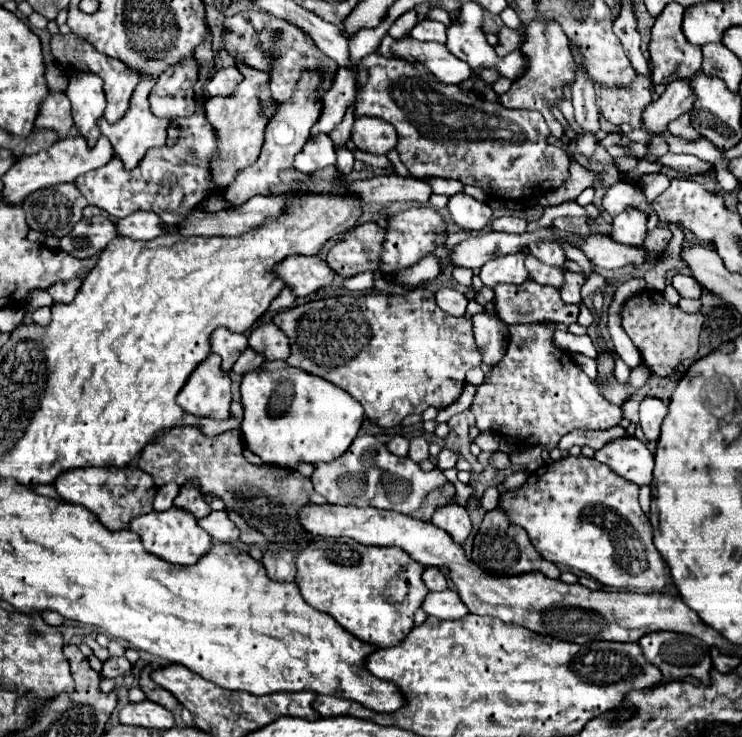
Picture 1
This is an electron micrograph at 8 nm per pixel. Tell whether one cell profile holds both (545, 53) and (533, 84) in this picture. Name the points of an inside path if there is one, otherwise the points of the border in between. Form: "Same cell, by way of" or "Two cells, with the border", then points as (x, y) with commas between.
Same cell, by way of (539, 70)

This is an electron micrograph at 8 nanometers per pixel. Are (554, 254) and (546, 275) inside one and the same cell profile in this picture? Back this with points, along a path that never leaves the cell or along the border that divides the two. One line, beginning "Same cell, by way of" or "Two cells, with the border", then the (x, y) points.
Two cells, with the border (529, 254), (536, 257), (536, 259), (539, 259), (542, 263), (551, 265), (552, 267), (564, 268)

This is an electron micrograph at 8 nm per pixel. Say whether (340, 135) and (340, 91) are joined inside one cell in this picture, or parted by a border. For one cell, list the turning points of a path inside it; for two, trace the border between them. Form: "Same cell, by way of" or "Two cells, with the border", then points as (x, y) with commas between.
Two cells, with the border (328, 134), (336, 125), (342, 122), (347, 108), (355, 104)

